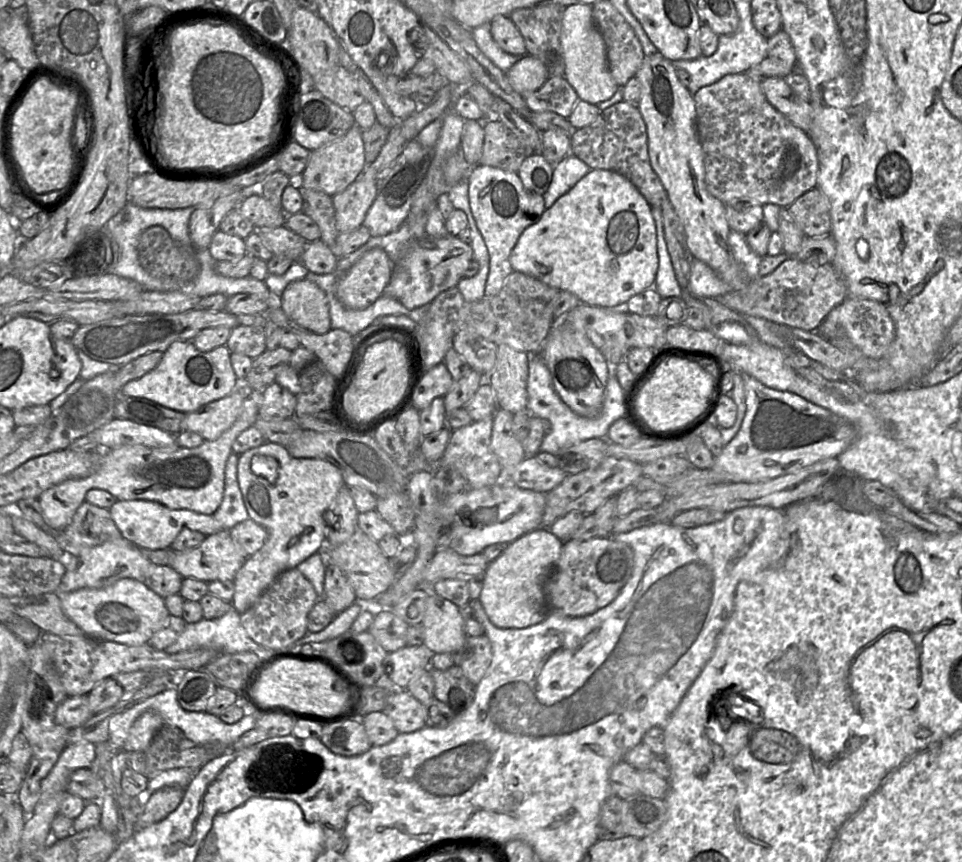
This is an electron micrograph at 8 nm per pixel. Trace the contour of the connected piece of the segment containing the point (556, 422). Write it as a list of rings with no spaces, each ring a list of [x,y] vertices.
[[[529,354],[527,410],[532,415],[549,420],[551,423],[551,432],[544,436],[539,452],[547,452],[556,456],[560,450],[582,441],[593,438],[606,439],[610,426],[620,419],[623,414],[622,398],[625,391],[623,391],[614,375],[615,369],[615,365],[609,364],[609,378],[604,391],[602,412],[599,417],[591,419],[578,415],[562,401],[554,388],[550,371],[543,361],[541,354]]]

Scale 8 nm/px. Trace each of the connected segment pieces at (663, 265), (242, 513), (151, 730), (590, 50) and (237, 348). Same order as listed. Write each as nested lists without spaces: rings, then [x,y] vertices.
[[[652,208],[652,216],[656,227],[658,270],[653,288],[662,299],[669,297],[681,298],[683,291],[678,284],[667,249],[662,220],[662,209]]]
[[[232,452],[225,466],[225,486],[222,502],[212,514],[222,530],[230,530],[235,525],[249,519],[242,493],[237,480],[237,464],[239,455]]]
[[[145,711],[132,724],[129,735],[120,750],[146,751],[154,735],[164,726],[162,717],[155,711]]]
[[[573,4],[565,7],[560,42],[565,61],[564,78],[579,100],[593,105],[610,99],[619,89],[608,68],[606,45],[592,18],[592,5]]]
[[[237,325],[231,329],[226,346],[231,353],[244,354],[255,359],[266,350],[266,336],[263,326]]]

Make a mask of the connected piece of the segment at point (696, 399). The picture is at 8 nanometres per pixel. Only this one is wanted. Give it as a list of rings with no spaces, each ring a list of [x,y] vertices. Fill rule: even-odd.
[[[679,358],[666,359],[641,389],[634,410],[655,430],[678,430],[690,424],[704,411],[712,393],[713,382],[713,376],[696,362]]]

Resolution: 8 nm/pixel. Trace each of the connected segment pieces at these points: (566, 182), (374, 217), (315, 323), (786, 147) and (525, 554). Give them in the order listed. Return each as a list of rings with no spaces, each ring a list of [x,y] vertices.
[[[569,153],[559,164],[553,166],[552,180],[548,190],[542,195],[544,208],[550,208],[567,193],[591,169],[576,156]]]
[[[377,194],[368,210],[363,225],[366,226],[371,236],[383,236],[396,231],[406,220],[412,206],[411,197],[401,206],[389,206]]]
[[[307,278],[290,283],[276,304],[289,318],[316,334],[325,334],[331,329],[326,294]]]
[[[745,73],[730,74],[700,88],[693,95],[696,130],[703,150],[705,184],[709,193],[723,204],[740,201],[787,208],[804,193],[817,187],[816,148],[807,133],[793,125],[769,104],[760,81]]]
[[[549,528],[536,530],[506,545],[485,571],[479,600],[489,620],[500,628],[526,628],[545,620],[549,614],[544,584],[557,563],[563,541]]]

